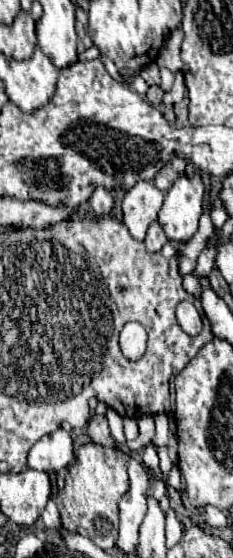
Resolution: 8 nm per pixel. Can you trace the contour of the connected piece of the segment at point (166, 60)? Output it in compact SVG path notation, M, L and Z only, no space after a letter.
M177 28L170 33L164 44L164 50L160 50L160 56L156 60L156 64L160 68L168 68L172 72L178 72L182 68L182 60L180 60L180 42L182 42L184 34L182 28Z

